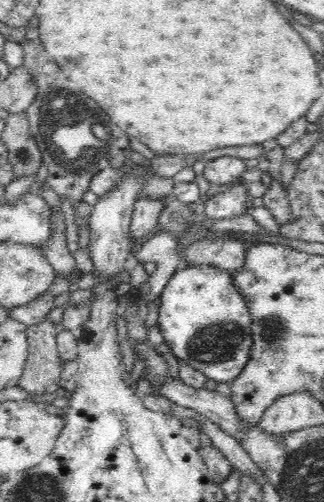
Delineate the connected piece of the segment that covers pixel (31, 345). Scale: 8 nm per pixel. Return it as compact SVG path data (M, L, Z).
M46 316L41 324L28 325L28 359L17 383L32 395L50 395L61 387L63 361L57 346L56 327Z

